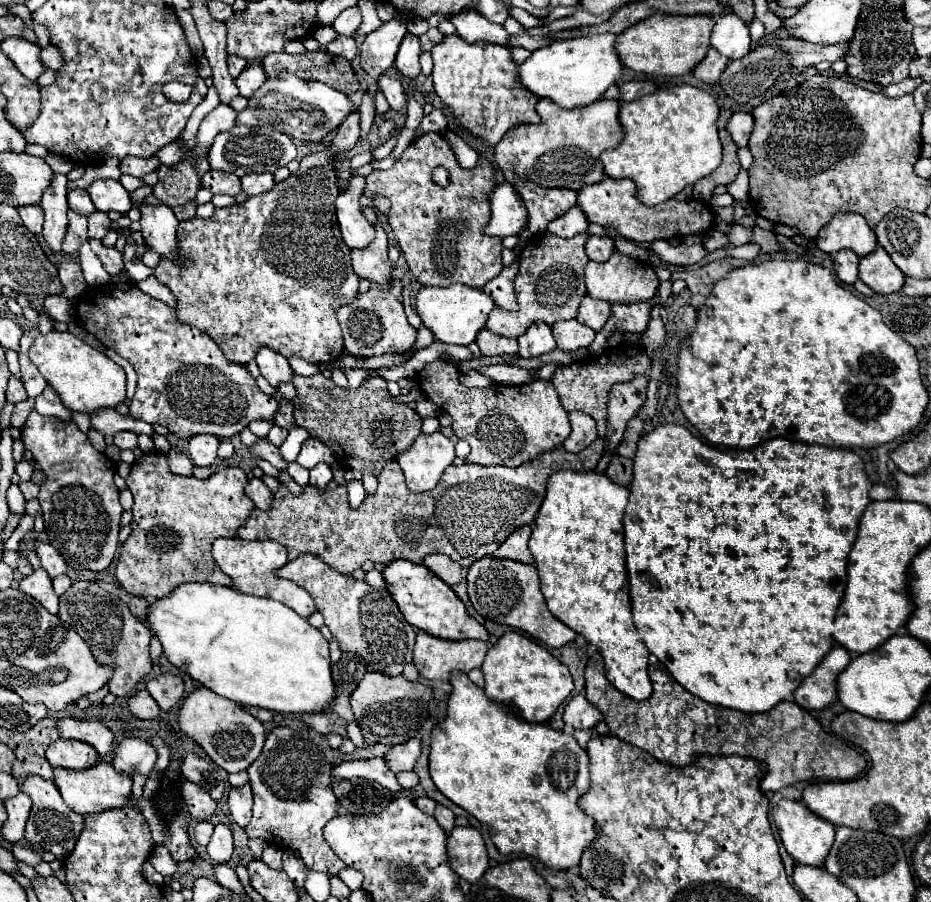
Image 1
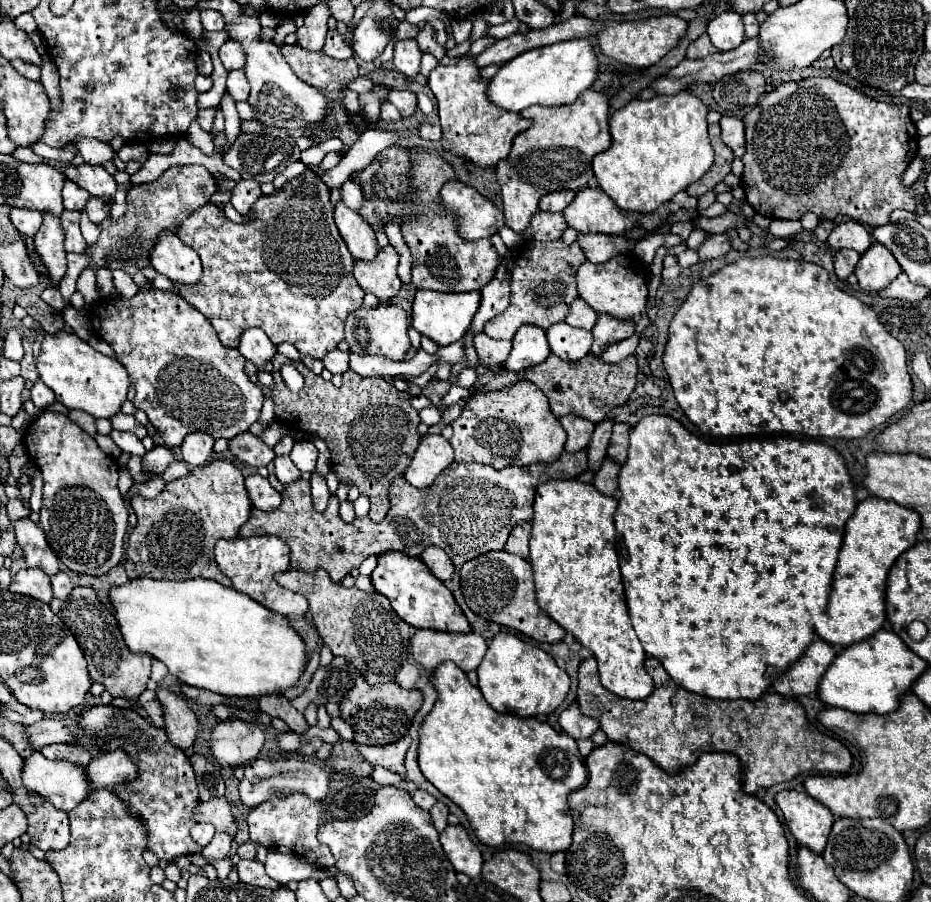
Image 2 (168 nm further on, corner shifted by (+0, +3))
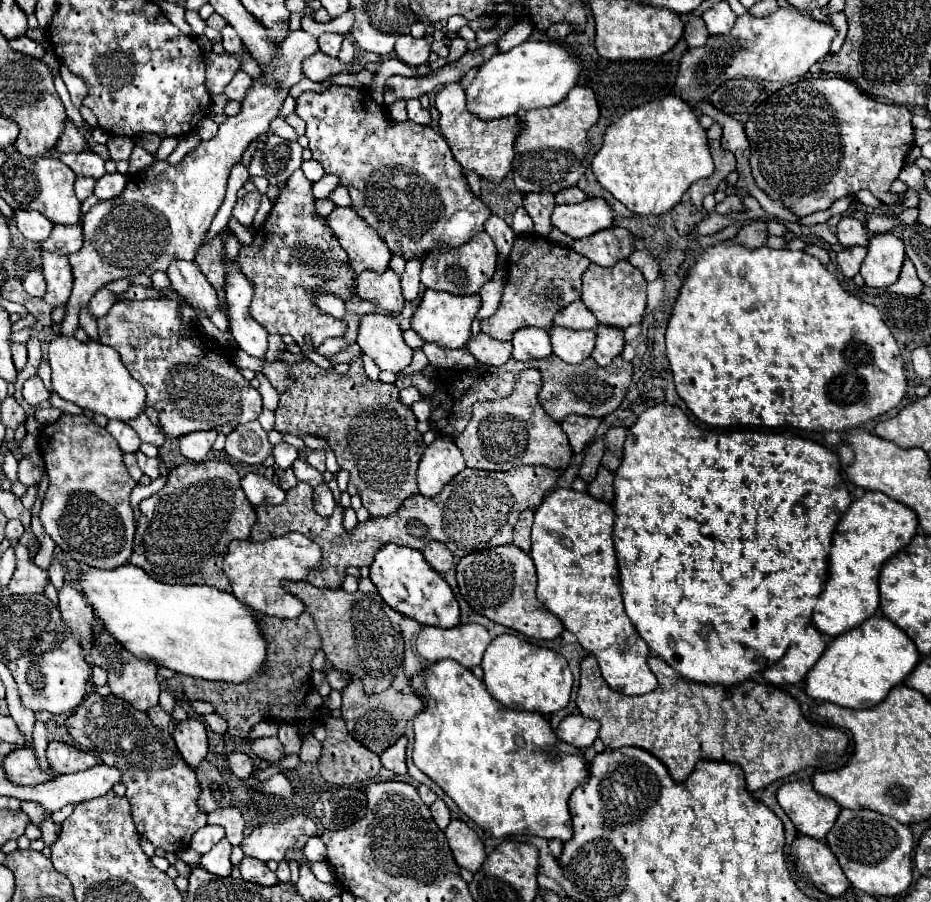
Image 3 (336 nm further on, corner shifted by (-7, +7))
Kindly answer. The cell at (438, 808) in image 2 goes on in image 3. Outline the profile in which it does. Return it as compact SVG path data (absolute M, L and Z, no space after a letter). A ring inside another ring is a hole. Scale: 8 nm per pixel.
M440 798L430 806L430 814L432 814L432 818L434 818L434 822L438 824L440 830L444 830L448 826L448 822L450 822L450 810L448 810L448 806Z

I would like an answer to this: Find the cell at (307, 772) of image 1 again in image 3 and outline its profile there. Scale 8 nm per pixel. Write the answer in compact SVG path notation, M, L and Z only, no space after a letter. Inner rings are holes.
M298 814L298 816L284 818L280 824L262 824L258 828L254 828L242 840L242 852L244 852L244 856L250 856L250 858L256 858L256 860L262 860L262 862L268 862L268 860L282 862L286 850L290 850L290 848L302 850L306 840L314 834L316 834L316 822L308 816L304 816L304 814Z

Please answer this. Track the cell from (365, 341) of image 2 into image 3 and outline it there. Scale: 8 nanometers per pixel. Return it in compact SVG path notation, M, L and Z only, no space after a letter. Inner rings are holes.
M366 314L360 322L356 344L380 370L398 374L412 360L412 350L406 346L402 330L390 314Z

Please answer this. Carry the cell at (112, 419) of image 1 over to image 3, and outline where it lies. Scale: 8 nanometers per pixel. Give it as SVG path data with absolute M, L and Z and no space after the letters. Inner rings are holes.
M142 414L140 418L136 418L136 420L128 422L128 424L136 430L136 434L140 436L140 440L142 440L142 442L154 444L156 448L160 448L160 446L164 444L164 440L166 440L166 436L164 436L162 428L160 428L160 426L154 426L154 424L148 420L148 416L146 416L146 414Z

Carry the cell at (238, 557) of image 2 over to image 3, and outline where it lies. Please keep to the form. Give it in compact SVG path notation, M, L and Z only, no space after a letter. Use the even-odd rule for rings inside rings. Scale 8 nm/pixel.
M286 534L264 542L234 540L224 558L224 574L232 584L232 594L250 606L254 612L276 616L276 618L298 618L304 612L304 604L282 590L283 580L300 581L321 565L321 548L302 534Z

